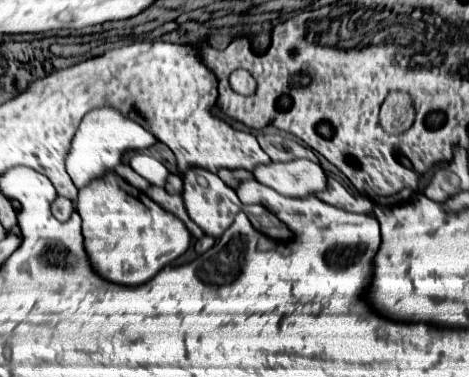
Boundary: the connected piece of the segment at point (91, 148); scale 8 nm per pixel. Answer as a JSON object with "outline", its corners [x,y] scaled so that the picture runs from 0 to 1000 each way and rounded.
{"outline":[[[243,284],[196,289],[192,300],[179,305],[179,316],[175,316],[175,326],[171,326],[162,358],[158,358],[154,395],[149,395],[145,422],[141,422],[141,448],[145,448],[145,464],[154,469],[158,491],[166,501],[175,501],[196,475],[217,469],[226,454],[239,454],[247,438],[256,435],[264,403],[286,395],[311,395],[328,379],[333,379],[333,369],[320,347],[311,347],[290,321],[264,310]]]}

